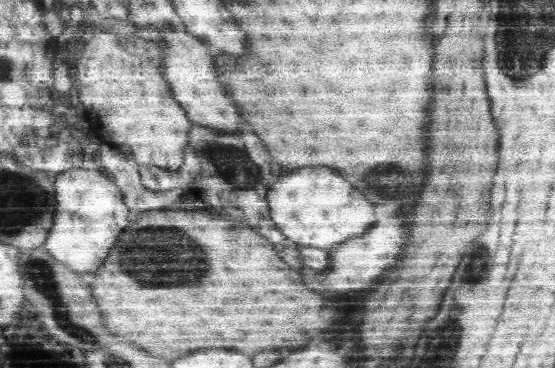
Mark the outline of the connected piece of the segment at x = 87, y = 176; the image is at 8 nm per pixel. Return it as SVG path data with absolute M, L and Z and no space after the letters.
M81 167L54 176L57 210L55 221L42 248L54 261L64 264L76 274L94 274L110 250L118 242L118 236L130 224L131 208L124 200L117 183L112 182L102 170Z

